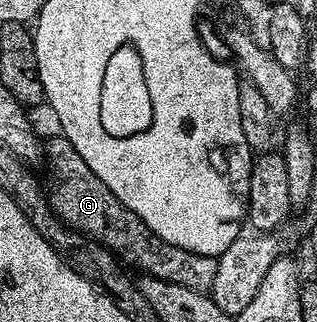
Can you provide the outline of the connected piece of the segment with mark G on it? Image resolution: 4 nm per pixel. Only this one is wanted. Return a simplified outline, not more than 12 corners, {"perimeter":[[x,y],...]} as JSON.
{"perimeter":[[63,137],[52,212],[137,272],[211,292],[216,259],[160,241]]}

